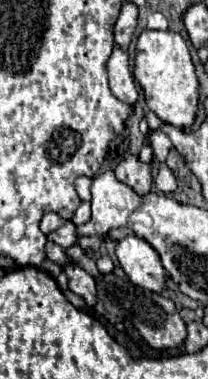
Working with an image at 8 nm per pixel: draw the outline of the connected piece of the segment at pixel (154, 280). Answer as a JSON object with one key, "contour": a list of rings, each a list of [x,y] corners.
{"contour":[[[128,235],[118,241],[116,257],[132,285],[152,293],[162,293],[166,289],[168,273],[162,267],[160,255],[148,241],[136,235]]]}

